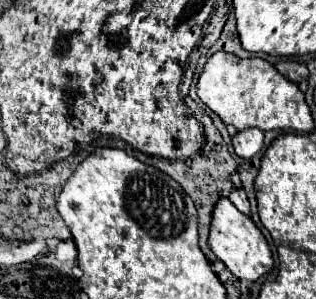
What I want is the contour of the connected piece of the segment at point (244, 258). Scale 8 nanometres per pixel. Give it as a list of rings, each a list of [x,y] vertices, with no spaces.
[[[219,198],[217,206],[213,208],[209,248],[237,278],[255,282],[259,276],[263,276],[265,272],[273,268],[273,254],[269,250],[265,236],[261,234],[261,230],[255,226],[255,222],[249,216],[245,216],[231,204],[229,198]]]

